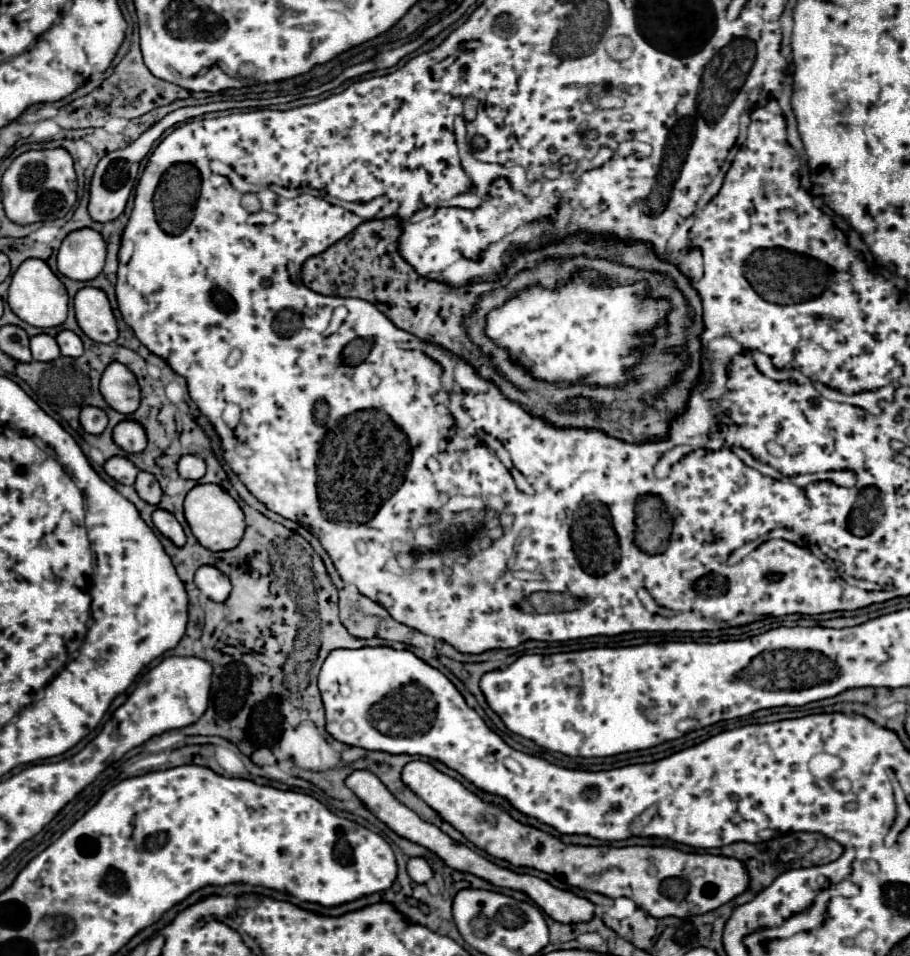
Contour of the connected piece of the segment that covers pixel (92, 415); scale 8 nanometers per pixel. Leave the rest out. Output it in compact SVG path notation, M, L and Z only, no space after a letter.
M85 407L81 409L81 425L87 433L93 433L93 435L99 435L103 433L103 429L107 427L107 415L103 409L97 409L97 407Z

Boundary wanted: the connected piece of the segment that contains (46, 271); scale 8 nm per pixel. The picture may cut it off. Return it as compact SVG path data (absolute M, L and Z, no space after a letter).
M27 259L11 277L9 307L33 327L59 327L67 319L67 289L43 259Z

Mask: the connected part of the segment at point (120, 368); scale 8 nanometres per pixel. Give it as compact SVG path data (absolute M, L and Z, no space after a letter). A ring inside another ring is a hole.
M113 361L105 369L99 389L101 389L101 395L105 397L105 401L119 413L131 415L139 407L139 385L137 385L137 379L119 361Z

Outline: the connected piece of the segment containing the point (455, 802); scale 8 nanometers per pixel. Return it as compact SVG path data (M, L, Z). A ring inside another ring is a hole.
M427 761L407 763L403 767L403 783L413 793L417 793L431 809L435 809L445 821L449 821L457 831L461 831L473 845L487 851L489 855L493 855L497 859L505 859L505 861L509 861L511 865L517 865L517 867L531 867L531 869L539 869L539 871L545 871L545 873L551 873L551 875L563 875L567 879L567 883L573 885L573 887L603 893L603 895L613 897L613 899L627 897L627 899L635 901L637 907L641 907L643 911L647 911L653 917L703 915L703 913L709 913L709 911L725 905L727 901L741 895L749 887L749 875L747 875L745 865L741 865L741 861L737 861L733 857L709 855L709 853L685 853L681 849L665 847L665 845L659 845L659 847L653 847L653 845L633 845L633 847L567 845L561 839L557 839L557 837L553 837L553 835L549 835L541 829L535 829L535 827L529 827L529 825L523 825L523 823L515 821L499 805L485 803L475 793L465 789L459 781L455 781L453 777L437 771ZM491 819L497 819L497 827L489 825Z

